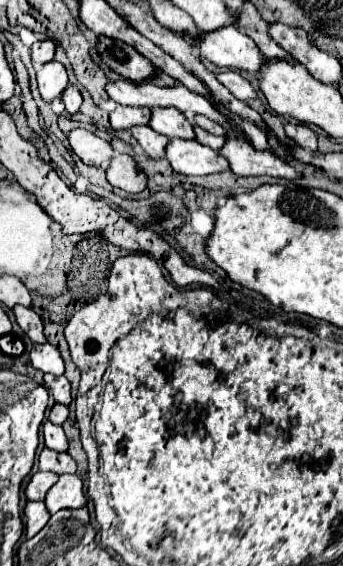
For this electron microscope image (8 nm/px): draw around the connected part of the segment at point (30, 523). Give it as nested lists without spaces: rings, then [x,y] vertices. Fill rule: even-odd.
[[[27,501],[23,513],[25,513],[25,535],[27,535],[27,539],[35,537],[51,517],[45,503],[41,503],[41,501]]]

